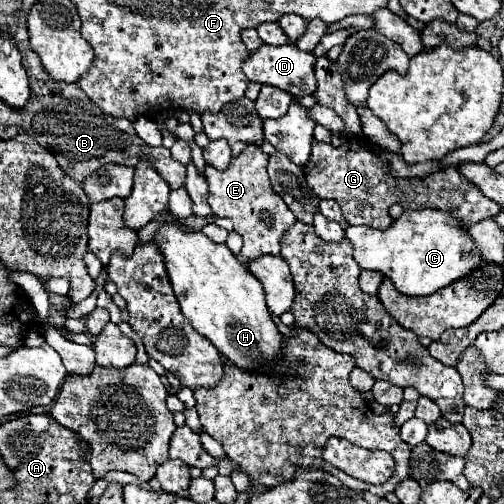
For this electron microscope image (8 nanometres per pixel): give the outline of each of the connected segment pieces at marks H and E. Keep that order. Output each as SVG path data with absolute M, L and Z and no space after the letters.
M174 216L164 218L164 224L154 234L154 242L162 250L166 272L182 314L224 358L246 368L258 368L280 358L284 336L270 318L262 284L224 244L214 244L202 232L182 228L182 220Z
M248 144L242 154L232 158L226 170L216 170L212 166L206 166L204 170L210 186L208 204L212 208L212 214L220 218L230 218L234 222L234 232L238 232L244 240L240 252L240 260L244 264L264 254L278 256L280 236L296 222L296 216L290 212L284 200L272 190L266 166L268 166L268 154L264 154L258 144Z

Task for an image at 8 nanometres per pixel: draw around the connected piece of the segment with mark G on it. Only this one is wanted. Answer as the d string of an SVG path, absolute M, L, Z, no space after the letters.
M364 136L346 138L340 148L324 142L314 142L310 160L304 166L304 174L318 198L330 198L338 202L344 218L348 218L350 224L364 224L376 230L386 230L394 222L390 216L392 204L400 204L404 210L438 208L450 212L466 226L492 218L500 212L496 202L490 202L470 180L458 172L456 166L446 166L426 178L402 180L390 176L378 156L378 148Z

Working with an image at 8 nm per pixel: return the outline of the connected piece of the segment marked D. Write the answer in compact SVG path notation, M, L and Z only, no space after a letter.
M264 44L258 52L250 54L250 58L244 62L242 70L248 76L248 80L258 82L258 84L268 84L274 88L280 88L294 98L314 94L316 88L316 78L314 78L314 62L316 56L312 52L302 52L294 44L284 44L284 46L268 46Z

